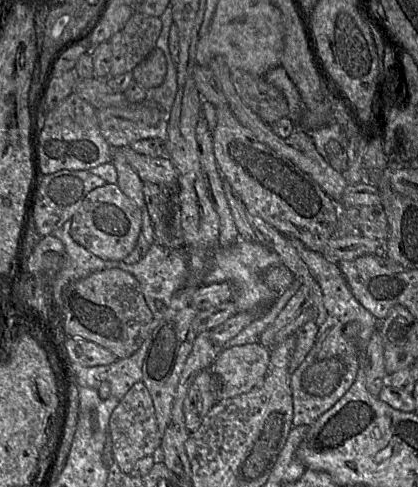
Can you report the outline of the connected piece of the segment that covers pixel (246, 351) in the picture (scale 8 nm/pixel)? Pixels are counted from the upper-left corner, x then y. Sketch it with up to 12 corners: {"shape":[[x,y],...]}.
{"shape":[[258,342],[218,349],[209,367],[218,401],[261,384],[269,349]]}

